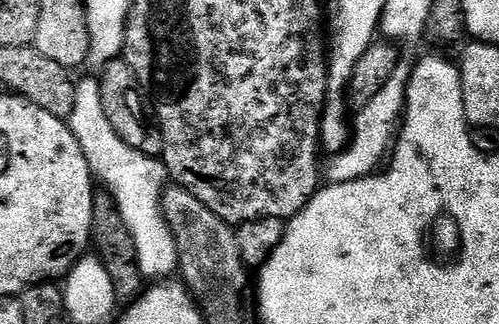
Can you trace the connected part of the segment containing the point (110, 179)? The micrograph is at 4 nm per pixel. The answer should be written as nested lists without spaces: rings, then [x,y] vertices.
[[[95,77],[79,79],[72,112],[66,119],[70,131],[76,136],[80,148],[90,165],[90,173],[102,182],[114,205],[117,206],[132,240],[136,244],[138,267],[146,280],[166,280],[178,270],[178,245],[166,218],[162,215],[162,195],[168,186],[165,166],[158,158],[149,158],[124,144],[116,132],[112,132],[103,102],[100,100],[99,84]]]

